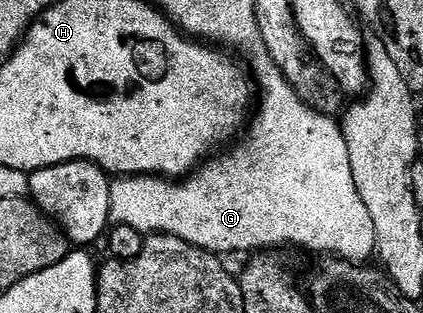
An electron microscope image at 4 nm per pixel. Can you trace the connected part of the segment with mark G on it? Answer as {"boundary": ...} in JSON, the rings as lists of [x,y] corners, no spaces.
{"boundary":[[[261,53],[260,55],[261,56],[259,56],[257,59],[257,79],[255,75],[255,83],[256,86],[257,83],[259,86],[261,86],[261,108],[258,109],[257,116],[255,116],[255,111],[255,114],[252,116],[251,122],[248,124],[247,132],[249,131],[249,140],[247,140],[246,143],[242,145],[242,147],[230,146],[228,150],[226,150],[224,153],[221,153],[226,153],[226,155],[221,155],[218,157],[218,159],[216,159],[216,157],[210,157],[206,159],[205,162],[200,164],[200,166],[198,166],[196,170],[194,170],[192,174],[190,174],[188,178],[186,178],[184,181],[174,181],[172,178],[158,177],[156,175],[135,175],[132,177],[114,178],[112,182],[110,182],[110,220],[112,220],[112,222],[118,227],[130,227],[131,229],[135,229],[136,231],[142,233],[174,235],[175,237],[179,237],[183,241],[187,241],[191,245],[202,247],[205,251],[212,251],[213,254],[218,257],[226,257],[225,255],[231,254],[232,251],[249,251],[248,253],[257,253],[260,252],[262,249],[277,249],[273,247],[279,246],[280,243],[294,243],[295,246],[306,247],[306,249],[309,251],[325,251],[321,253],[324,253],[326,256],[329,257],[345,259],[348,263],[360,263],[362,265],[368,264],[370,260],[372,260],[369,258],[374,258],[375,252],[377,250],[377,238],[375,237],[375,221],[371,221],[371,213],[367,213],[367,205],[363,205],[363,197],[359,197],[359,189],[355,189],[355,177],[351,173],[351,157],[347,153],[347,141],[345,140],[345,135],[343,134],[343,132],[341,132],[341,128],[334,118],[329,118],[320,111],[316,111],[315,109],[309,107],[303,102],[303,100],[300,99],[299,96],[297,96],[295,89],[291,86],[291,84],[288,83],[287,77],[283,74],[280,68],[278,68],[276,64],[269,58],[267,54]]]}

